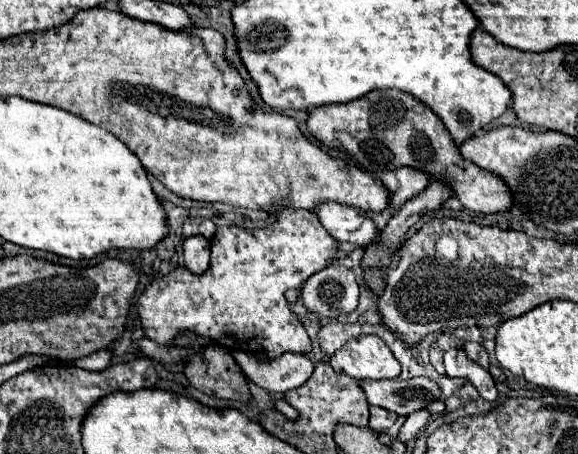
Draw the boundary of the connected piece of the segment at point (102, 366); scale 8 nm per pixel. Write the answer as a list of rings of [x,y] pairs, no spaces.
[[[104,348],[104,350],[92,352],[92,354],[76,360],[74,364],[78,364],[80,368],[86,368],[86,370],[94,370],[94,372],[106,370],[112,364],[112,348]]]

